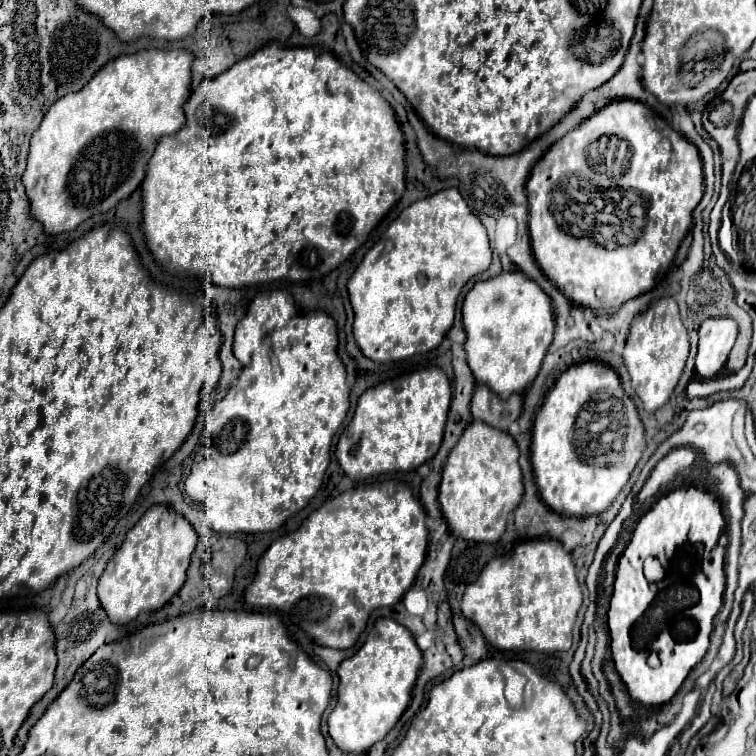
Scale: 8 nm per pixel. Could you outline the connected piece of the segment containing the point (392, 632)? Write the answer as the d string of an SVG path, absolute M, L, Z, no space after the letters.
M378 618L374 622L364 646L354 656L346 658L338 668L338 676L340 676L338 704L332 710L332 714L328 716L328 734L332 736L334 744L342 752L360 754L360 752L366 752L376 742L380 742L394 728L394 724L400 720L400 716L408 708L420 666L422 666L422 652L416 646L414 634L408 628L404 628L402 624L394 622L392 618Z

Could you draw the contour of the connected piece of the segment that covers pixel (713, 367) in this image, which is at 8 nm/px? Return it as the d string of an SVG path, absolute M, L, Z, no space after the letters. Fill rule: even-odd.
M718 316L706 318L698 330L698 356L696 356L696 374L700 378L714 378L726 364L726 358L736 342L738 326L734 318Z

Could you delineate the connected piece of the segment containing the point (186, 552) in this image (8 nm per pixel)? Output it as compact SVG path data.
M150 506L138 524L126 534L126 540L114 552L100 576L98 598L108 618L116 624L128 624L140 612L152 612L170 602L186 580L196 542L196 530L186 518L170 506Z

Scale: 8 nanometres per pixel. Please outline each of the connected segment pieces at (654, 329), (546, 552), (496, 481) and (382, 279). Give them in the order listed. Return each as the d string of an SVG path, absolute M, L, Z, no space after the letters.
M660 298L660 300L652 302L646 312L642 312L634 318L630 336L628 336L626 348L624 348L624 364L628 366L628 372L632 378L632 388L638 394L638 398L642 400L646 412L652 414L670 400L670 396L682 376L682 370L686 366L688 352L690 352L688 330L684 328L684 324L680 320L674 298Z
M536 538L518 542L508 554L484 566L462 598L462 614L498 650L562 652L572 646L572 630L582 606L576 566L562 542Z
M474 420L464 430L460 442L446 460L440 482L440 508L450 532L464 540L496 542L504 534L508 514L524 496L522 470L518 466L518 446L508 432Z
M456 188L404 208L348 280L356 314L354 338L362 354L376 362L396 362L434 350L452 326L464 284L488 266L486 228Z

